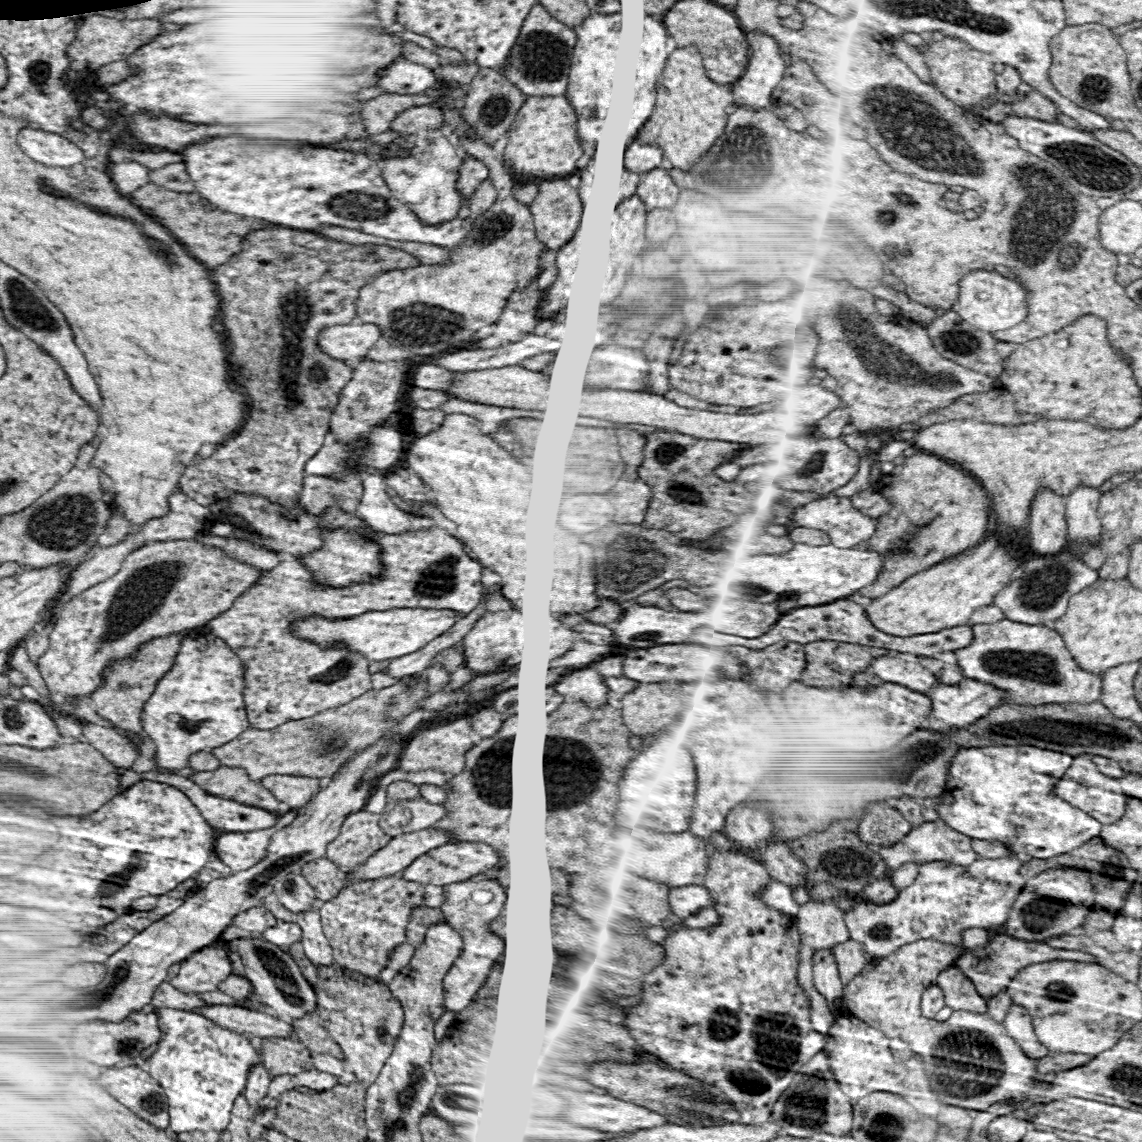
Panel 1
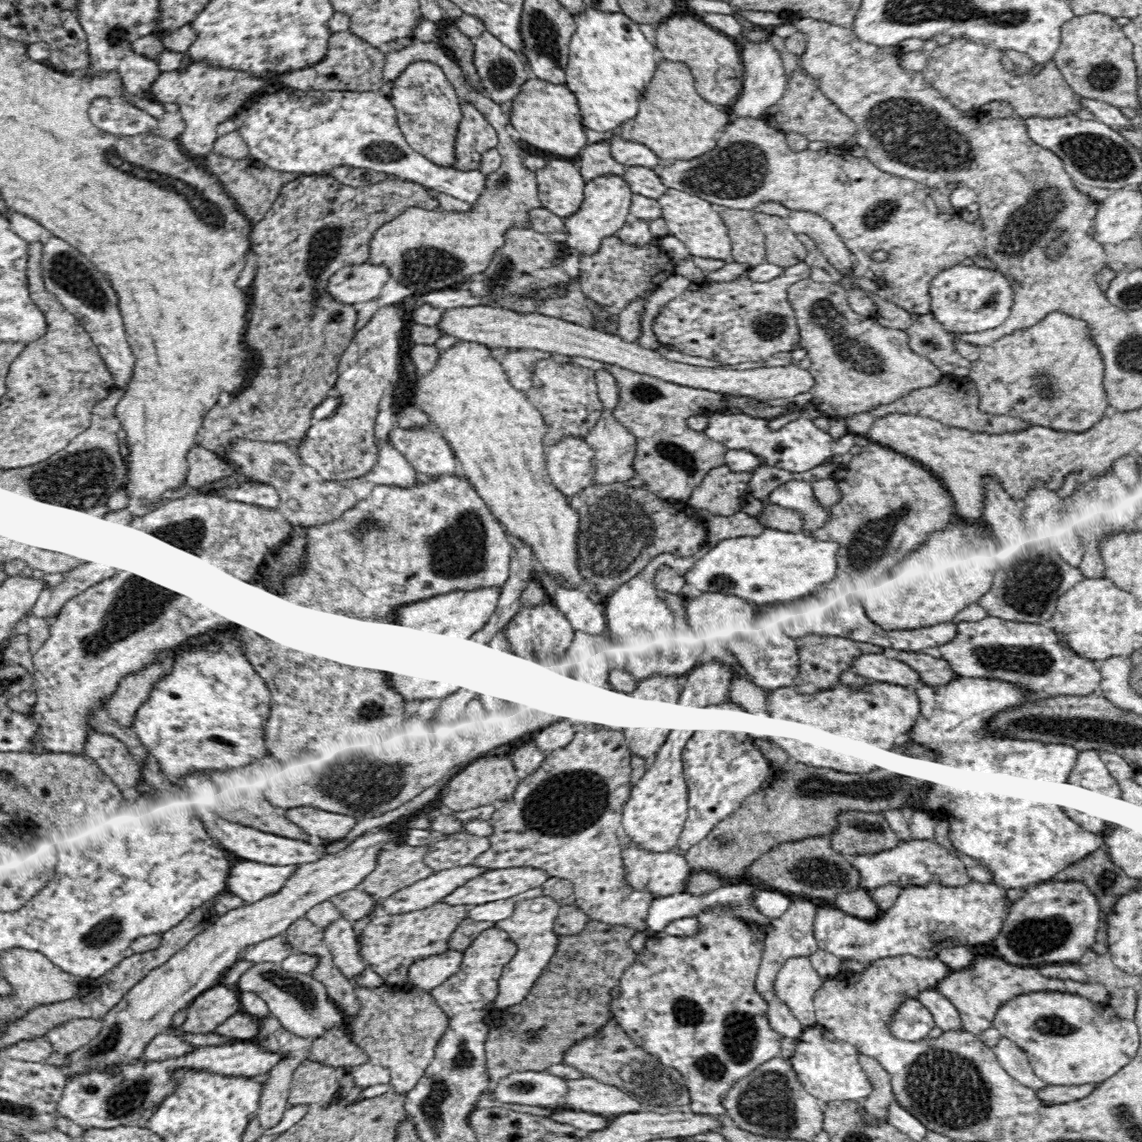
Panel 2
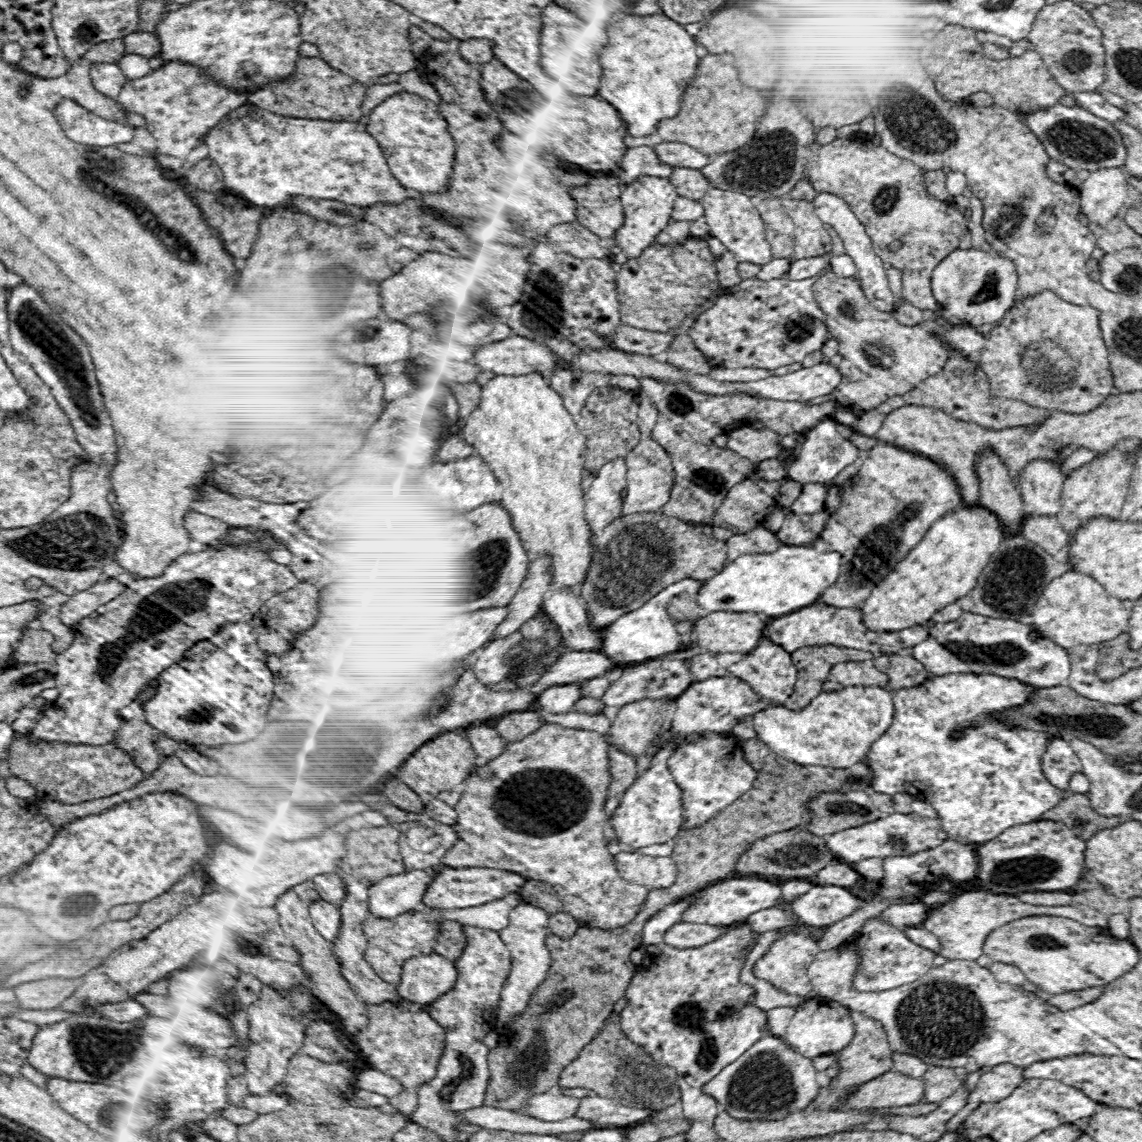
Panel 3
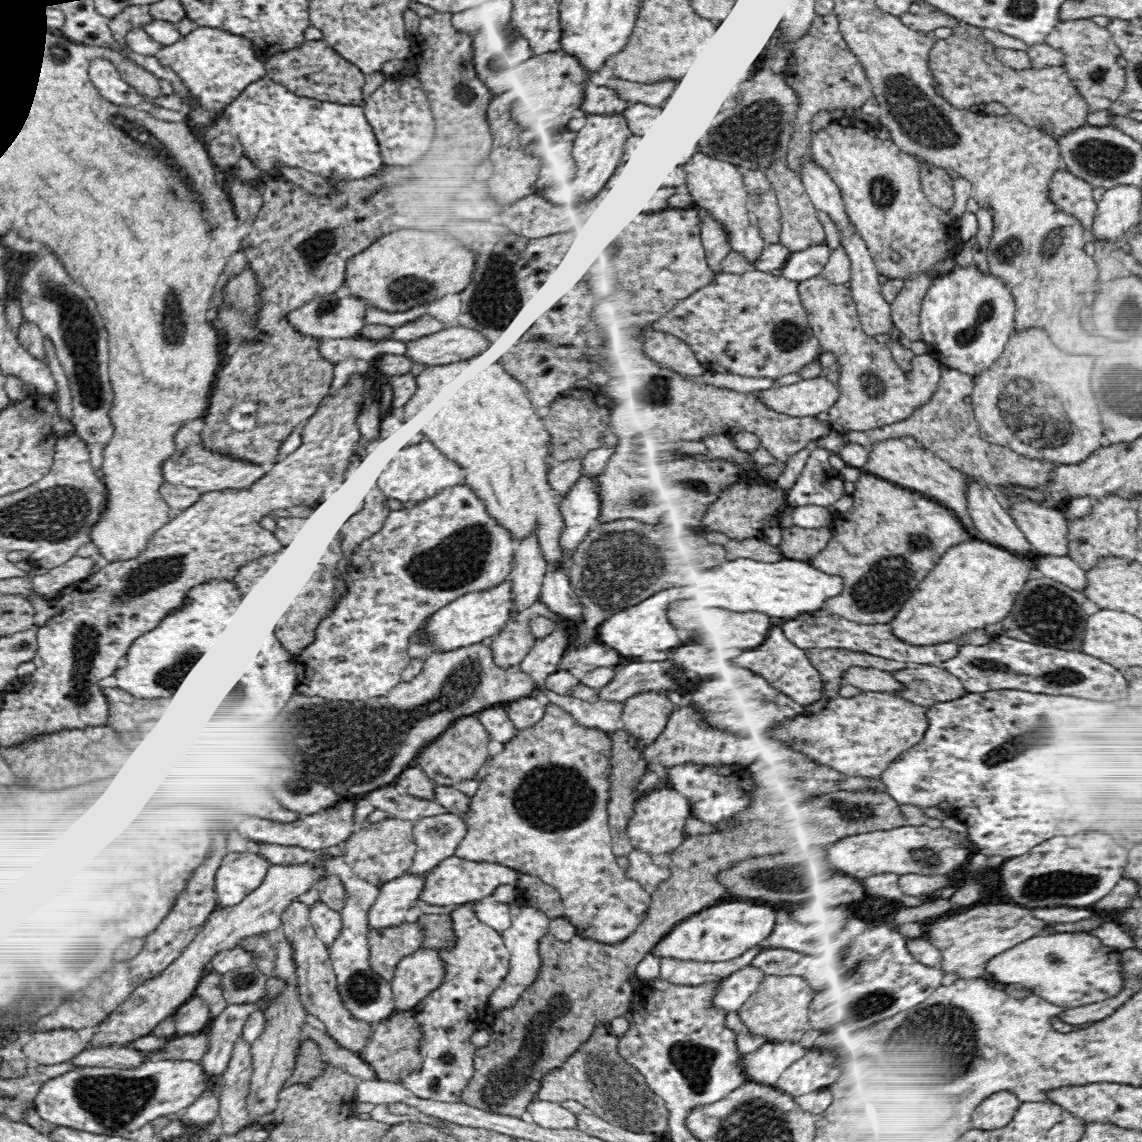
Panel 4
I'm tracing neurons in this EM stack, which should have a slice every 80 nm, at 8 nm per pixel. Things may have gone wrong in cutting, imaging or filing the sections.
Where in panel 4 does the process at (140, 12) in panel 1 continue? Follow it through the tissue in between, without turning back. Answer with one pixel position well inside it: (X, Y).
(363, 19)

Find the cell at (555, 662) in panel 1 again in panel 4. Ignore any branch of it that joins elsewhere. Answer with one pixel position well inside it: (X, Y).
(580, 658)

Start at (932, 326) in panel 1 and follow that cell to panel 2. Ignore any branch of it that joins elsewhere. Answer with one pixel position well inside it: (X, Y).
(927, 337)

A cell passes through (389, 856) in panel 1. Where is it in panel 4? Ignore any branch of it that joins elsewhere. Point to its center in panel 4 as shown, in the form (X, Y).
(395, 899)

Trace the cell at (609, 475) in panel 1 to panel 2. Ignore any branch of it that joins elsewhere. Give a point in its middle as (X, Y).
(566, 395)

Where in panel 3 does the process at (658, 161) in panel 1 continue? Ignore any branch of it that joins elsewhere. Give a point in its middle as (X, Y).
(676, 156)

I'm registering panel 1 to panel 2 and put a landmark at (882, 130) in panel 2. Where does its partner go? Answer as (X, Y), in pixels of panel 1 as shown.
(879, 114)

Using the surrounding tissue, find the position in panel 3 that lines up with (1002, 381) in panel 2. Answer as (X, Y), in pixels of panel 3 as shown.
(1008, 370)

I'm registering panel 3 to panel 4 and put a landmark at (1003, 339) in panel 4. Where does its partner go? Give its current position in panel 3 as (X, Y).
(1010, 297)

